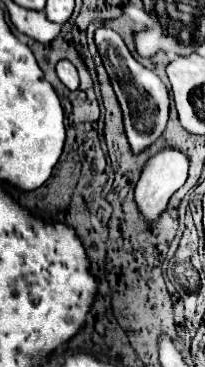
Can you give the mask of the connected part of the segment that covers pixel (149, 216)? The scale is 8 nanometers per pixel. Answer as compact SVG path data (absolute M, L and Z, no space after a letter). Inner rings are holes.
M165 148L155 154L143 168L141 178L135 186L135 200L145 220L151 224L167 208L169 198L187 180L187 156L179 150Z

